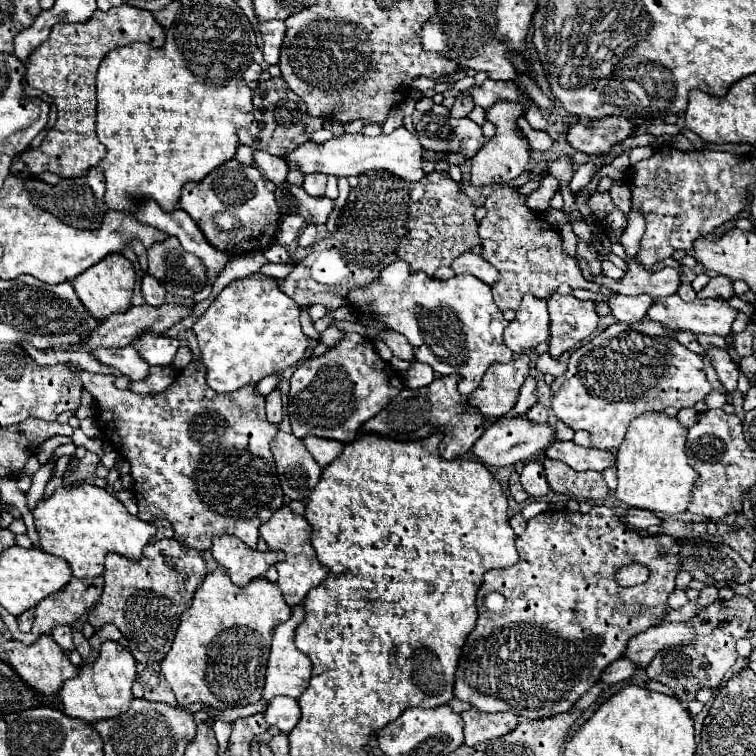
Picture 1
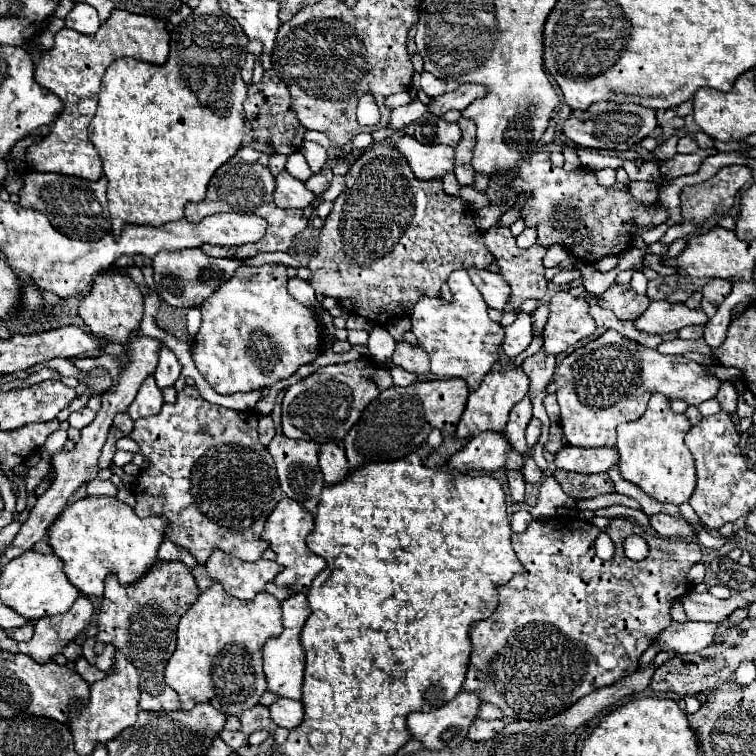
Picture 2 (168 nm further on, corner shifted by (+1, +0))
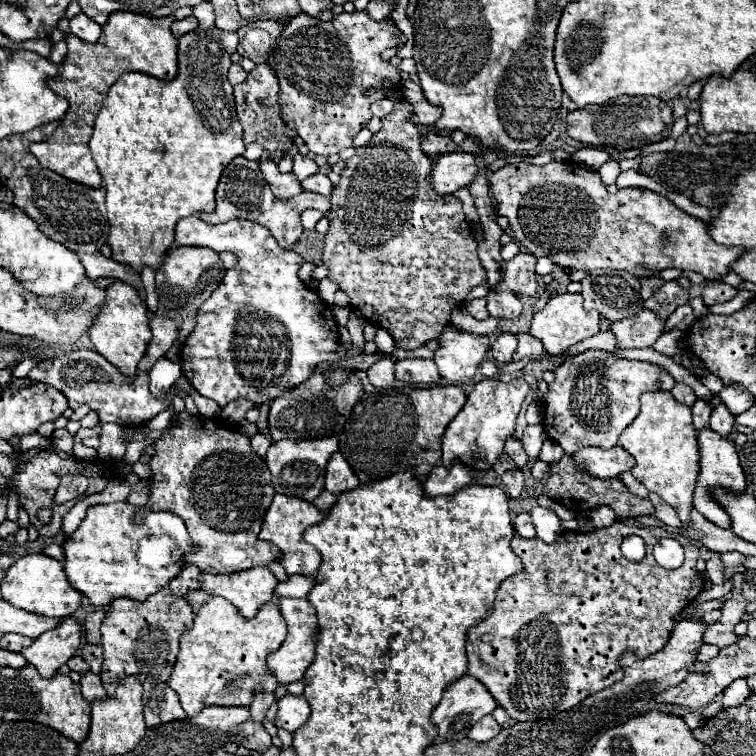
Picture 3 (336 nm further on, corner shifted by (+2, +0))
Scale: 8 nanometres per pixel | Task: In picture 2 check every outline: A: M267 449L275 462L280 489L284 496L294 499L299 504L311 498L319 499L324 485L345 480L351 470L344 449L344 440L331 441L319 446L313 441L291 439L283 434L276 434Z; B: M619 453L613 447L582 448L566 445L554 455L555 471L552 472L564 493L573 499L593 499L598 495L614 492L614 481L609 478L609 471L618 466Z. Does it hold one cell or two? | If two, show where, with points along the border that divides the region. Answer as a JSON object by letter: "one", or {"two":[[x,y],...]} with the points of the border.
{"A":{"two":[[320,446],[317,450],[317,458],[325,484]]},"B":{"two":[[557,468],[565,468],[582,473],[605,473]]}}

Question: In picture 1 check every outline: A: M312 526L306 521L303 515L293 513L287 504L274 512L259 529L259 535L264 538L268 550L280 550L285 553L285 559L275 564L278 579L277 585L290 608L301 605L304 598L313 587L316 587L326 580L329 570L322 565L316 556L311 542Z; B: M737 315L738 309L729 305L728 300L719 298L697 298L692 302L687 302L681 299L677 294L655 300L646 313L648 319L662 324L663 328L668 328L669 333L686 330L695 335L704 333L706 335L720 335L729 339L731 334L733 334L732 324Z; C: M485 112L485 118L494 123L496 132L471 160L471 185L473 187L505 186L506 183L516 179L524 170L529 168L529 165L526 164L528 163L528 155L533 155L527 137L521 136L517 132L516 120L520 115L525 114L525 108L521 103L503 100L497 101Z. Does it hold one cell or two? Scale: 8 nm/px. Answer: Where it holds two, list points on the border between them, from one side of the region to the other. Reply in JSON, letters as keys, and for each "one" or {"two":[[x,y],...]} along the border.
{"A":"one","B":"one","C":"one"}

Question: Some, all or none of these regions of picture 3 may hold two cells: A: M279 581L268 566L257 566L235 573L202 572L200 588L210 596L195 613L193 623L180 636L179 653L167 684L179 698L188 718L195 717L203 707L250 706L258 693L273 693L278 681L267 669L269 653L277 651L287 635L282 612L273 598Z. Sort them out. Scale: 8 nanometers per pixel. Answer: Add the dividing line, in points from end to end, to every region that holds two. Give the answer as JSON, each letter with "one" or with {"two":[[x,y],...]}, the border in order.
{"A":{"two":[[211,596],[219,595],[225,598],[248,618],[267,600],[273,599]]}}

